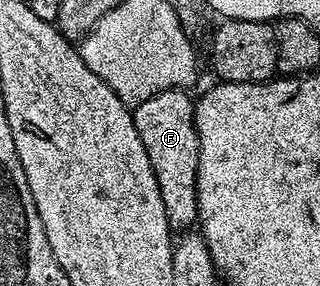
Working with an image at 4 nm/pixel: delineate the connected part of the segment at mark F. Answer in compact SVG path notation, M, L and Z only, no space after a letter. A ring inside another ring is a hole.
M187 89L158 92L158 96L150 96L150 100L138 104L132 110L134 128L138 128L142 148L146 148L146 156L150 156L150 168L154 168L158 192L162 192L166 220L173 231L179 232L187 231L191 227L188 225L197 221L198 208L196 169L200 145L196 139L194 102L191 97L188 99L188 93Z

